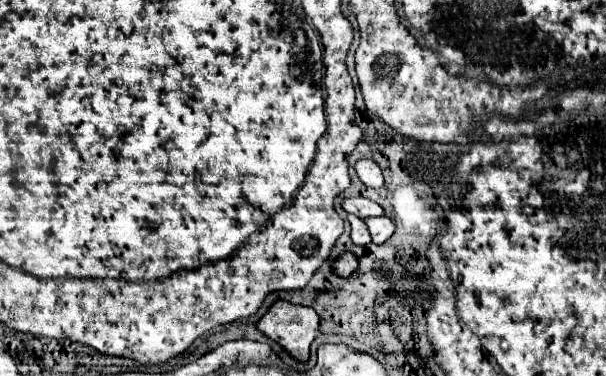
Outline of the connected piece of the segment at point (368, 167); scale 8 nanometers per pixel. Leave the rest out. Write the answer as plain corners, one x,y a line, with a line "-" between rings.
372,158
358,160
356,162
356,174
362,180
362,184
366,184
368,188
380,188
380,186
384,186
382,170
380,170
380,166

